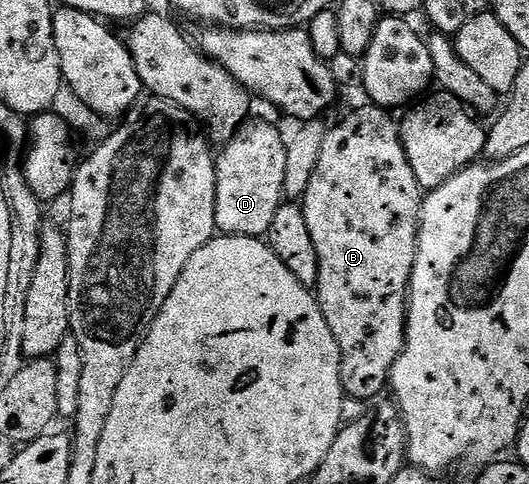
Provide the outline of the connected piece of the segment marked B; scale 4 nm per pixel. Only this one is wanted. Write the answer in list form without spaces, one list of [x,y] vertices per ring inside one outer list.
[[[366,104],[367,106],[363,106],[360,110],[355,110],[351,115],[348,116],[347,119],[344,120],[343,123],[340,124],[339,127],[332,129],[330,133],[328,133],[327,139],[325,140],[325,144],[321,148],[321,160],[317,160],[317,166],[313,171],[312,179],[309,180],[308,190],[303,194],[301,199],[301,205],[303,211],[305,212],[305,224],[309,224],[309,233],[313,236],[313,248],[317,248],[317,260],[319,261],[319,284],[317,287],[317,297],[319,299],[319,307],[321,308],[321,312],[325,316],[325,324],[329,324],[329,332],[333,332],[333,336],[337,340],[337,348],[341,352],[341,380],[343,381],[343,393],[344,395],[353,397],[353,398],[361,398],[364,400],[370,400],[370,398],[375,398],[378,396],[382,390],[385,390],[385,387],[388,385],[391,369],[393,368],[393,364],[397,360],[397,356],[401,356],[401,352],[403,351],[403,345],[405,344],[405,340],[407,339],[407,295],[411,289],[411,277],[413,276],[413,264],[415,263],[415,258],[419,254],[419,217],[421,216],[421,212],[423,211],[423,200],[425,197],[424,187],[421,185],[420,175],[417,173],[416,167],[413,165],[413,160],[411,157],[407,155],[407,148],[403,141],[403,135],[401,133],[401,126],[398,121],[395,122],[390,118],[392,116],[386,109],[383,109],[380,106],[376,106],[374,104]]]

